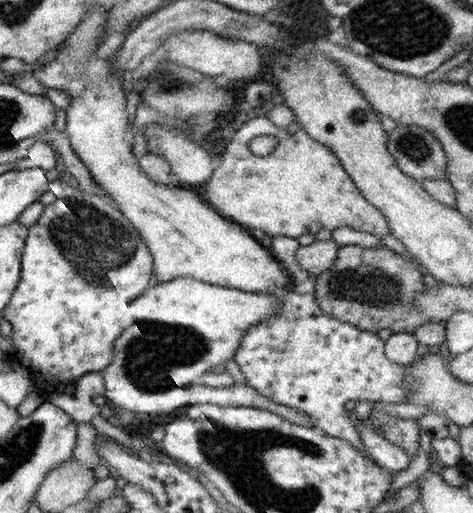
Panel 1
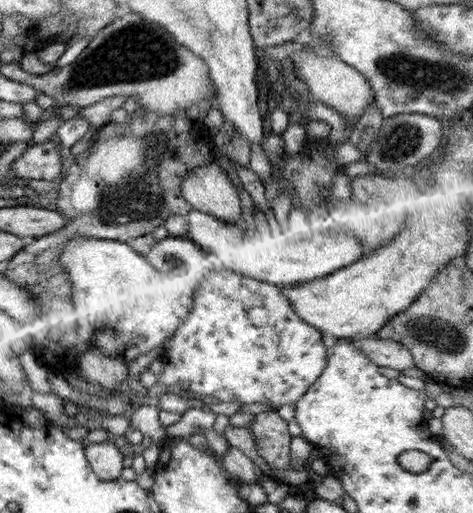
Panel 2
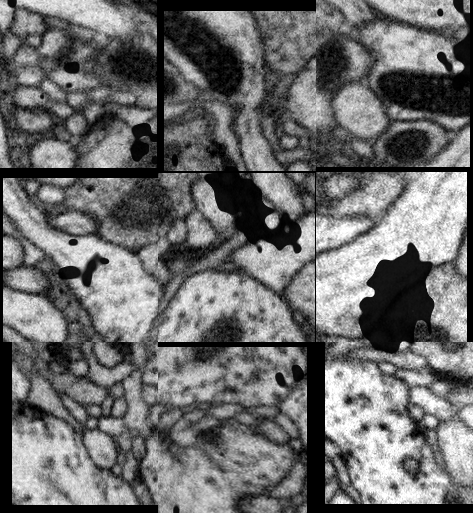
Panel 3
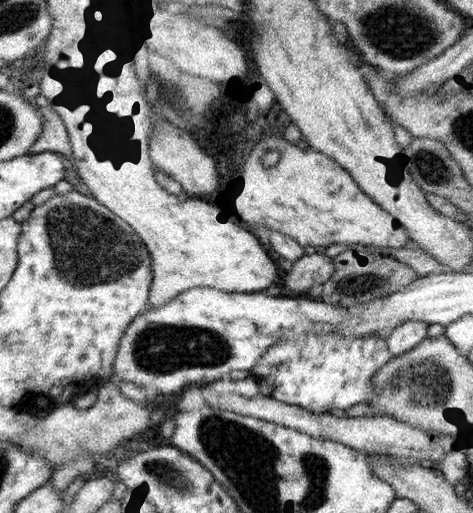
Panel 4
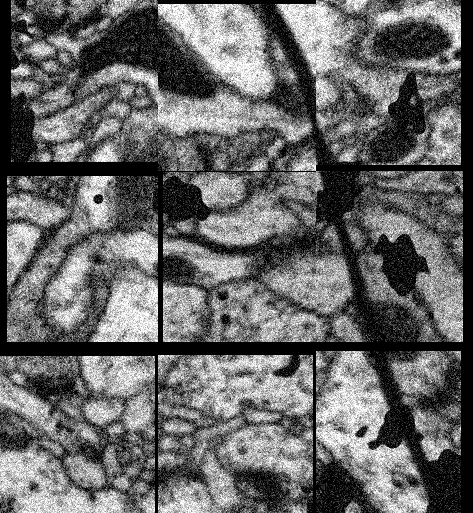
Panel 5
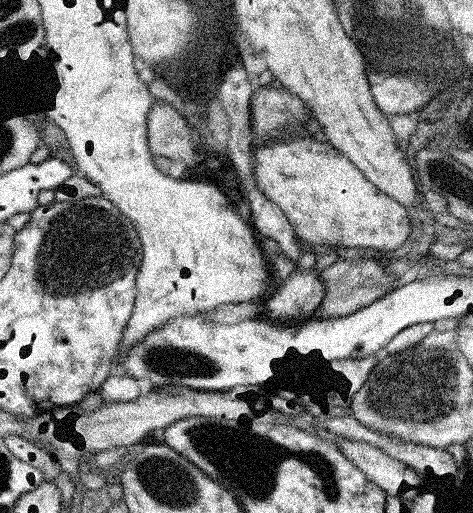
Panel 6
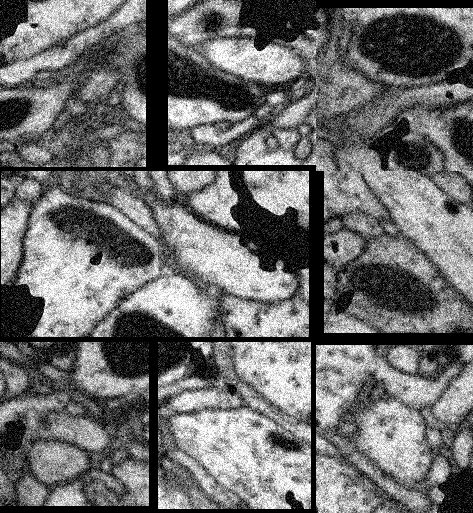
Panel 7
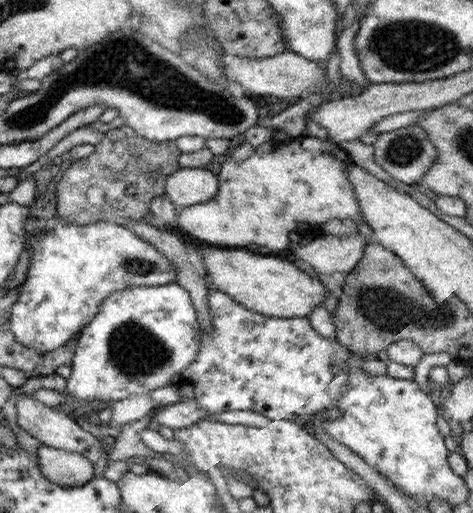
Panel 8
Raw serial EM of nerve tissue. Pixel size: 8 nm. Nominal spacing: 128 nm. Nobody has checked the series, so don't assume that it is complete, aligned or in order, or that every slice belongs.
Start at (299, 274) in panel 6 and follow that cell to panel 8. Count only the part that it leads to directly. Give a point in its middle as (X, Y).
(329, 254)

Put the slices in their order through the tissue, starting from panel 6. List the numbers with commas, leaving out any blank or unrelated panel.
6, 4, 1, 7, 8, 5, 2, 3

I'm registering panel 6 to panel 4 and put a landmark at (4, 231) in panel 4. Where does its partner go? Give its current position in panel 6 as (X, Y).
(6, 229)

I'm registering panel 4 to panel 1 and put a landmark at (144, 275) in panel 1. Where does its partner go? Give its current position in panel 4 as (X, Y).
(153, 279)

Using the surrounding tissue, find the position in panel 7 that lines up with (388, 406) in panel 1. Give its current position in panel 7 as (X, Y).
(392, 416)

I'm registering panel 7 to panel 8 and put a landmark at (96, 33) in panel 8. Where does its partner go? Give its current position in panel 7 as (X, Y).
(92, 23)

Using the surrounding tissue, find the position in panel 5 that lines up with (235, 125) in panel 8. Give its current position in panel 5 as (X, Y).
(256, 121)

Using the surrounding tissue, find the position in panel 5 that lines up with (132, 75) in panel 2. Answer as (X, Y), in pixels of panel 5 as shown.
(155, 63)

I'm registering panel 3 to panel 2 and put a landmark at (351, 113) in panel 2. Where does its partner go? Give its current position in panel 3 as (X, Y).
(354, 118)

